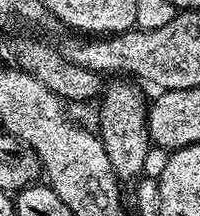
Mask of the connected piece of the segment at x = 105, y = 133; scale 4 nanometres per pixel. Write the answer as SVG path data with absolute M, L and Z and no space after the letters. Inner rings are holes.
M124 78L115 80L118 81L111 85L109 83L105 87L100 98L102 110L100 112L101 128L98 129L98 135L102 139L108 160L119 181L132 184L141 177L146 154L152 147L148 123L148 100L145 100L143 92L139 89L141 87L137 83Z

